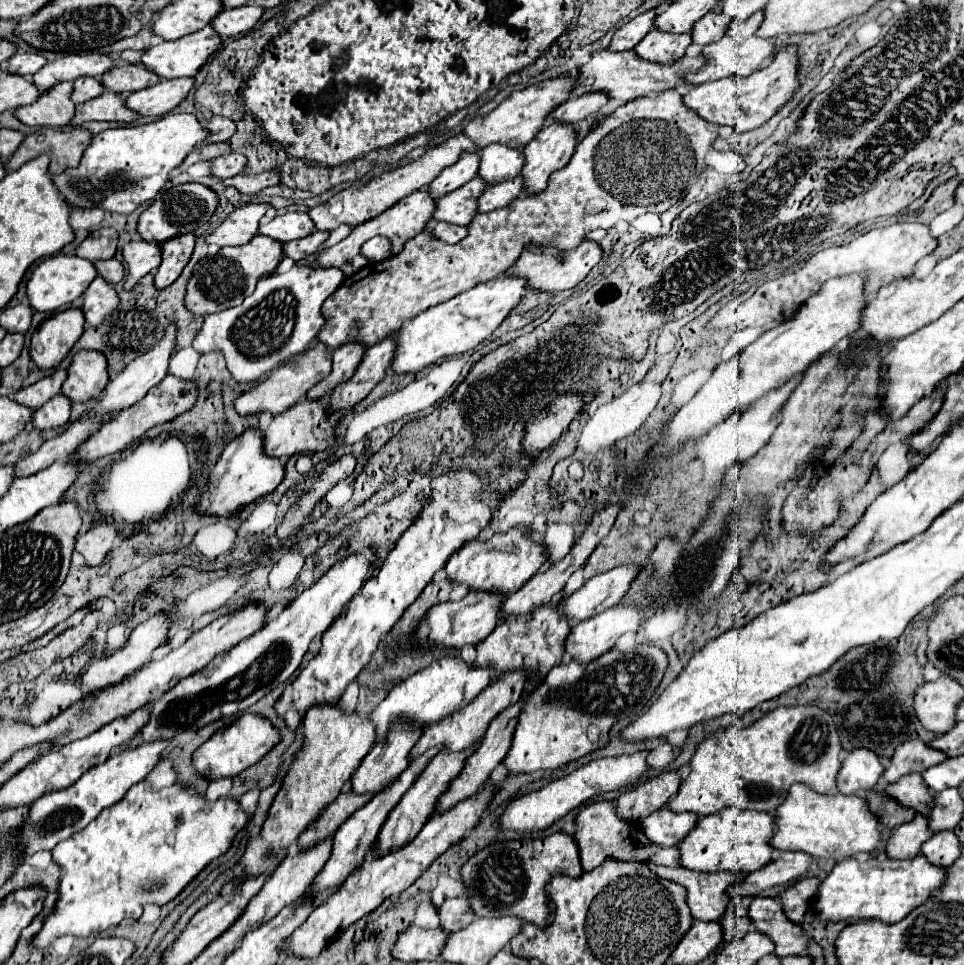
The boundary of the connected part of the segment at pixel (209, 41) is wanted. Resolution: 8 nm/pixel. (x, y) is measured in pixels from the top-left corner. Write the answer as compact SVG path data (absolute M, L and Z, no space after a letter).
M211 26L187 34L175 42L157 42L145 50L141 62L161 80L193 78L207 58L221 48L221 38Z

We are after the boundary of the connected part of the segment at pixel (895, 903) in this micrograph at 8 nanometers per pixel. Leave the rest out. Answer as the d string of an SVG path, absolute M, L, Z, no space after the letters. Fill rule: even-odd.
M923 856L911 860L869 858L865 862L847 858L835 864L827 878L819 884L813 912L823 922L879 920L885 924L895 924L903 920L913 908L923 904L929 894L939 888L939 884L943 884L945 876L945 868L935 868Z

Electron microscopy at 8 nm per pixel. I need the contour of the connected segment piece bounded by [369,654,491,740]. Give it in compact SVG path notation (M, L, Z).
M447 654L441 660L433 662L429 668L409 676L407 680L399 682L391 694L371 712L373 724L377 724L377 740L385 740L387 732L391 728L391 722L395 722L401 714L407 714L409 720L415 724L421 724L423 728L439 722L441 718L447 718L449 714L457 712L465 704L469 704L487 684L491 682L491 668L489 666L473 666L463 662L459 656Z

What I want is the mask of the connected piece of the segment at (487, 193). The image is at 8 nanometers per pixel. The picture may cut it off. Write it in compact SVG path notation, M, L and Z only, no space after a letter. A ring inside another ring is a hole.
M519 176L507 182L491 184L477 198L477 212L491 212L491 210L503 208L505 204L515 200L521 192L523 192L523 180L519 180Z

